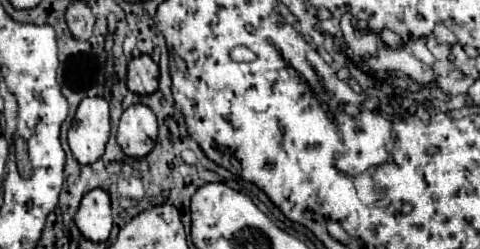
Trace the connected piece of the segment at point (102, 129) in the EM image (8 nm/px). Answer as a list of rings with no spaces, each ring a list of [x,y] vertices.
[[[87,97],[79,103],[75,119],[77,127],[67,135],[71,153],[81,165],[91,165],[105,153],[111,131],[109,105],[101,97]]]

